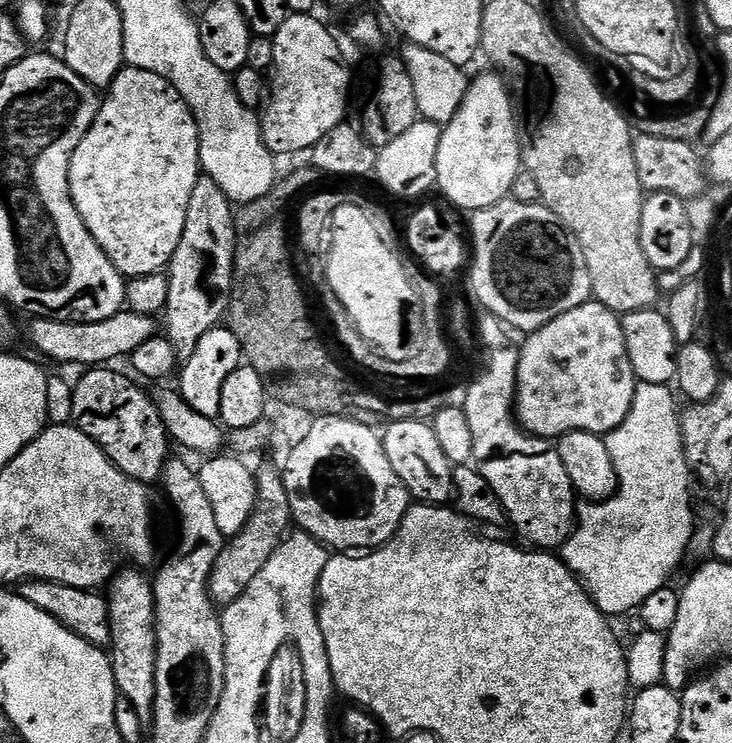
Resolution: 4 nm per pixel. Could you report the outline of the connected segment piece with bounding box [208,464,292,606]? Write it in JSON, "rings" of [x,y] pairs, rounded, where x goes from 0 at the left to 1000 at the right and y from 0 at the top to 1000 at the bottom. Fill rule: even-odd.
{"rings":[[[369,624],[350,627],[348,684],[337,699],[335,708],[324,721],[316,723],[291,750],[290,764],[284,774],[286,803],[303,816],[317,813],[342,782],[355,770],[358,762],[372,748],[374,740],[387,728],[399,705],[399,688],[395,666],[391,665],[387,637]],[[311,732],[311,734],[309,734]]]}

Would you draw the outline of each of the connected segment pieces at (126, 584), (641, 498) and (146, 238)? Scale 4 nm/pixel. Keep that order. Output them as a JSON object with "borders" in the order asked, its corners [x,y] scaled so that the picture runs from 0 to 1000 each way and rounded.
{"borders":[[[[186,762],[165,763],[146,787],[145,806],[153,849],[150,887],[160,933],[178,945],[191,970],[202,972],[208,968],[208,952],[213,943],[213,801],[208,797],[209,782],[204,777],[201,781],[191,770],[195,769]]],[[[870,515],[869,529],[866,530],[866,541],[861,546],[861,557],[855,557],[851,565],[839,580],[829,583],[831,604],[833,606],[833,616],[842,629],[842,641],[847,645],[847,654],[842,658],[842,664],[831,673],[818,676],[798,676],[787,685],[787,704],[781,712],[781,717],[776,720],[768,736],[764,739],[762,747],[769,754],[770,760],[781,770],[783,775],[796,786],[809,803],[810,810],[818,816],[820,822],[832,832],[847,829],[851,824],[867,825],[873,820],[877,810],[883,810],[883,805],[888,805],[888,799],[893,799],[893,794],[908,790],[914,785],[913,781],[923,770],[923,763],[929,759],[929,752],[934,748],[934,740],[940,735],[940,729],[945,724],[945,638],[947,631],[940,623],[939,611],[936,608],[933,584],[930,581],[930,550],[923,550],[925,529],[919,526],[911,517],[877,517]]],[[[173,89],[165,92],[164,98],[148,114],[145,128],[148,131],[143,135],[141,131],[135,136],[124,167],[116,172],[115,180],[111,183],[107,197],[98,203],[98,211],[93,218],[93,249],[96,250],[98,271],[117,304],[117,310],[123,310],[128,326],[134,326],[137,335],[146,342],[153,357],[164,365],[165,371],[179,374],[194,369],[224,366],[234,353],[235,343],[245,328],[245,322],[249,320],[250,306],[254,300],[255,273],[260,272],[261,257],[265,256],[269,242],[276,237],[273,225],[273,171],[268,167],[268,160],[262,157],[255,137],[247,135],[246,128],[238,121],[238,116],[232,116],[232,110],[227,110],[227,105],[221,105],[205,94],[176,92]]]]}

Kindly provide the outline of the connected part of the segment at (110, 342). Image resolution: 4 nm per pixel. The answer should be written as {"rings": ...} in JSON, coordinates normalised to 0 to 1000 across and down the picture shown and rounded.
{"rings":[[[173,417],[137,433],[49,428],[42,435],[38,452],[57,478],[67,479],[82,490],[115,490],[113,493],[148,493],[154,489],[152,485],[158,485],[163,479],[179,480],[180,474],[194,466],[194,460],[199,460],[216,447],[214,427],[195,425]]]}

